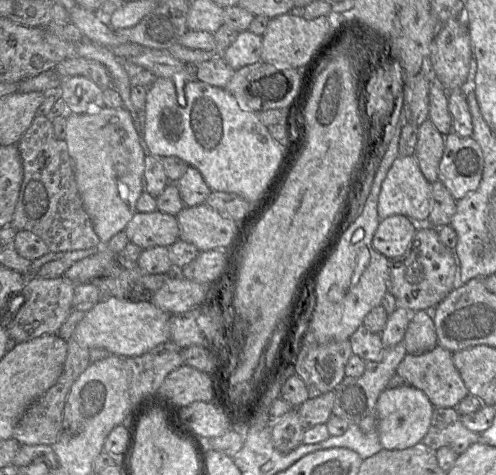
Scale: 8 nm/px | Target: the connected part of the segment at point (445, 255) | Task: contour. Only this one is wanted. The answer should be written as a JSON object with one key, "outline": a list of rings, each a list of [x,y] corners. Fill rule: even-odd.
{"outline":[[[423,227],[416,230],[406,251],[390,259],[390,289],[397,301],[397,307],[409,312],[435,308],[453,289],[458,262],[454,251],[439,239],[437,228]]]}

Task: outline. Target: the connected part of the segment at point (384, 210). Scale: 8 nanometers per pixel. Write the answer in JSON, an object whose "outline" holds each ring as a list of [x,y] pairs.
{"outline":[[[398,156],[381,184],[377,204],[379,219],[401,214],[409,218],[425,220],[430,214],[430,196],[431,183],[422,174],[415,156]]]}

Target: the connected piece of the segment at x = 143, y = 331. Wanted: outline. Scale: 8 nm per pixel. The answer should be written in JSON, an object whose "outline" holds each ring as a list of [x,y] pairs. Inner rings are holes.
{"outline":[[[111,297],[101,300],[85,312],[70,339],[74,339],[83,348],[103,348],[123,358],[138,357],[170,340],[169,317],[170,314],[156,307],[150,300],[127,301]]]}

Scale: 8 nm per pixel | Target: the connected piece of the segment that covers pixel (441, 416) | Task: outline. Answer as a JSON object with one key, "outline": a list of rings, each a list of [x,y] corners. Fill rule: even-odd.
{"outline":[[[434,408],[429,429],[422,442],[434,451],[446,446],[460,455],[478,442],[480,435],[462,424],[456,408]]]}

